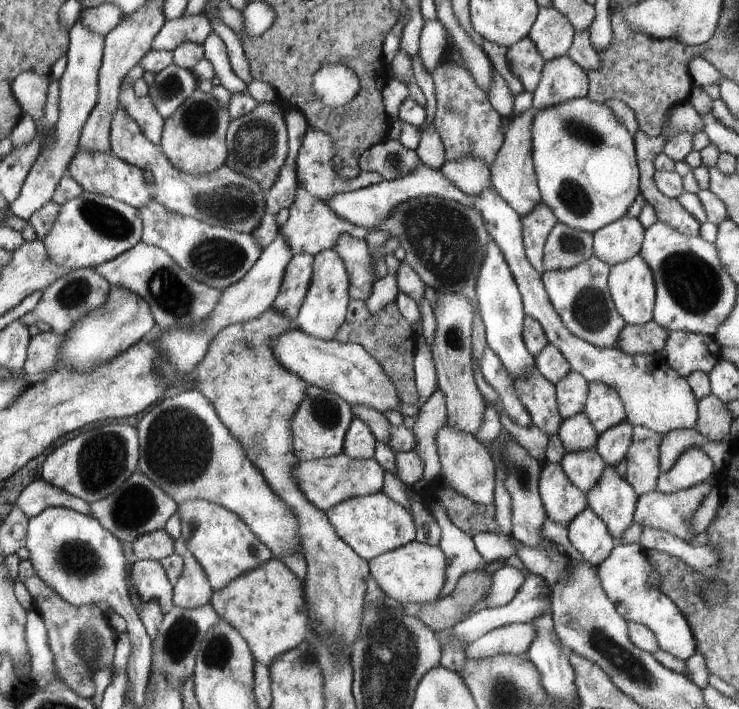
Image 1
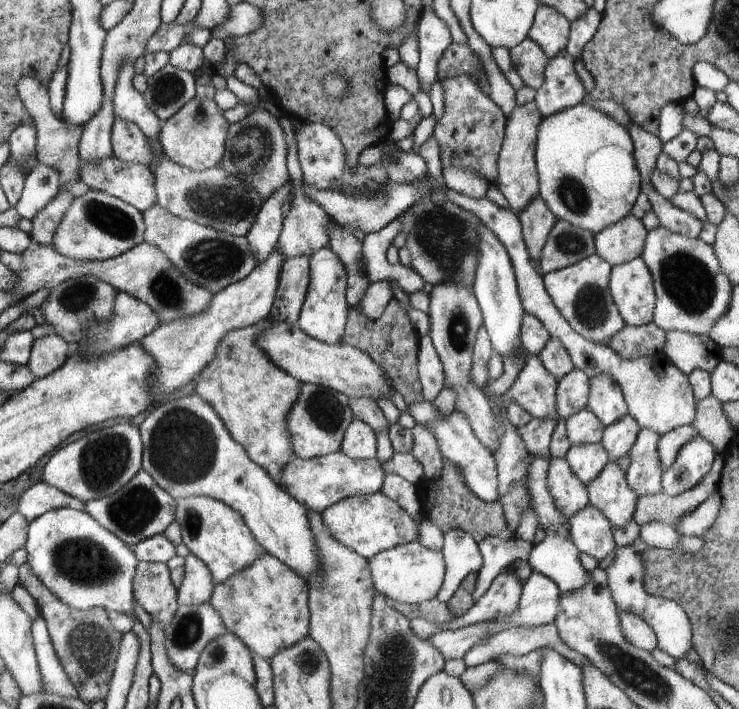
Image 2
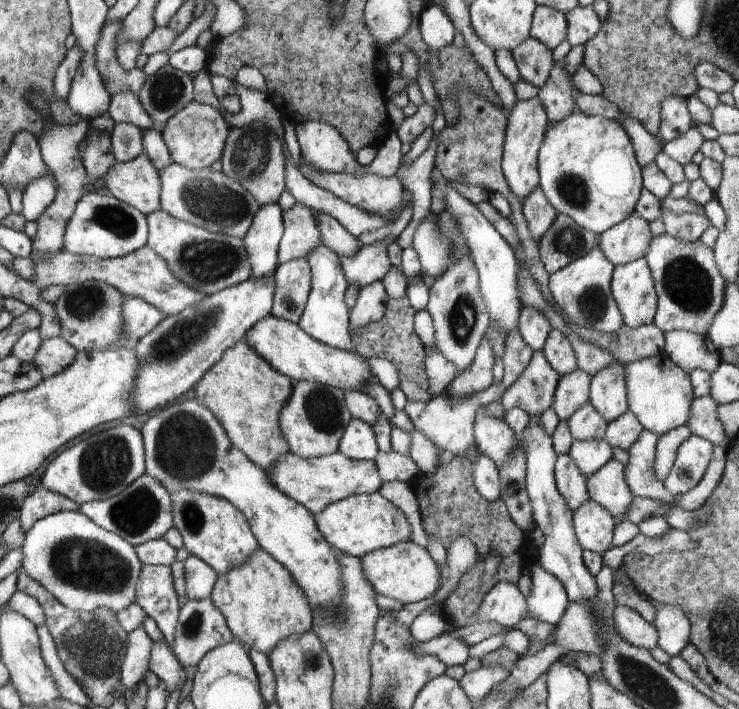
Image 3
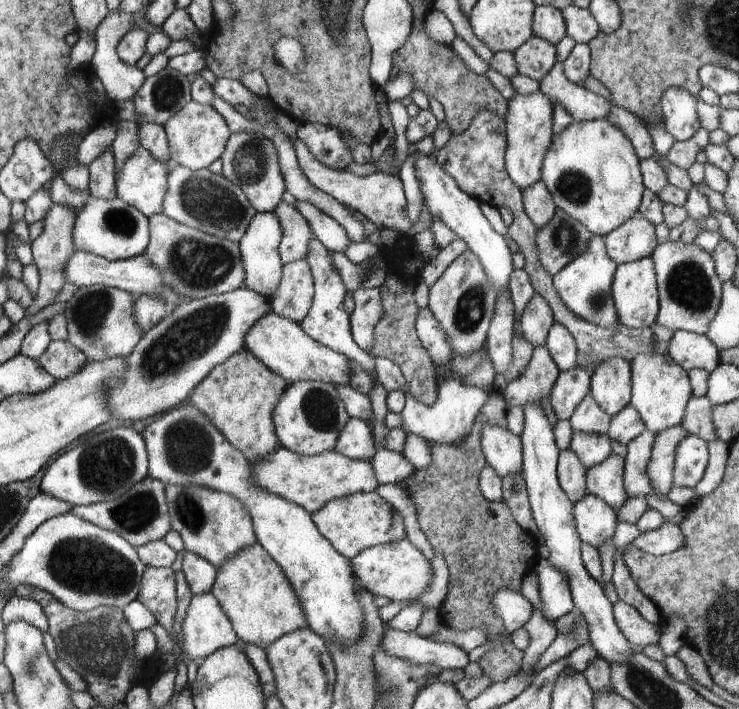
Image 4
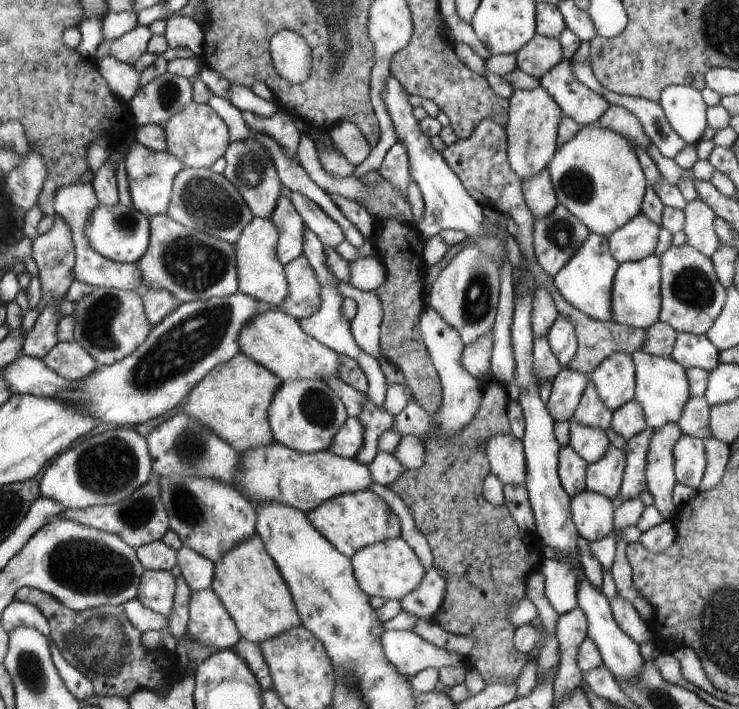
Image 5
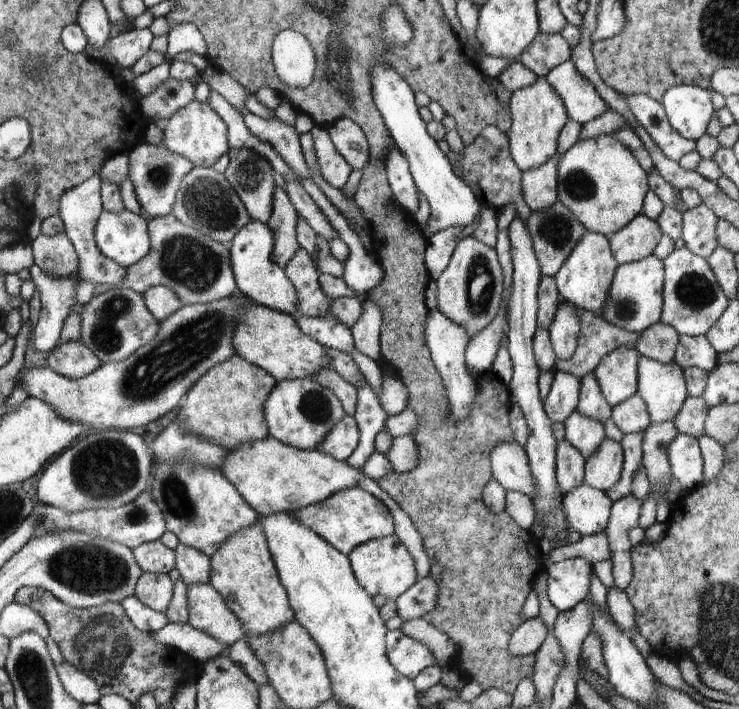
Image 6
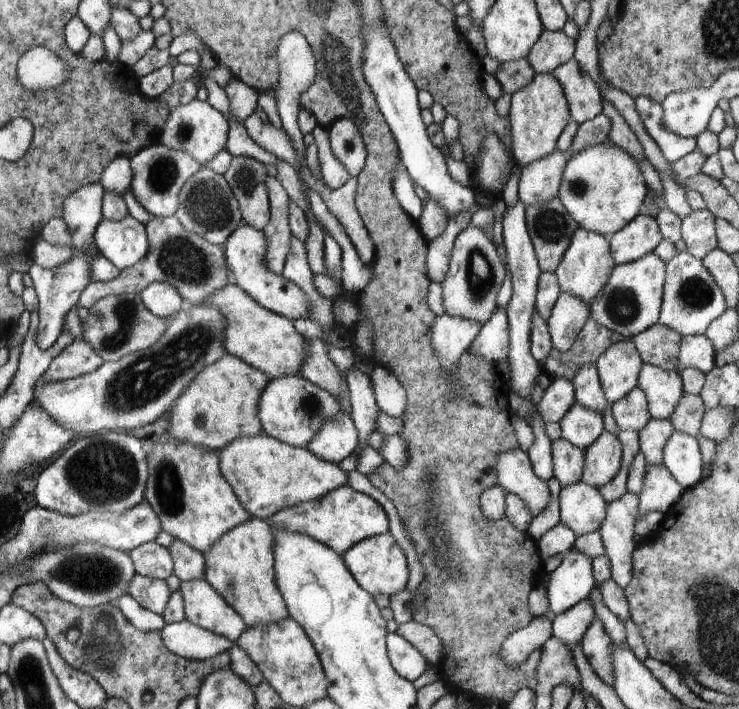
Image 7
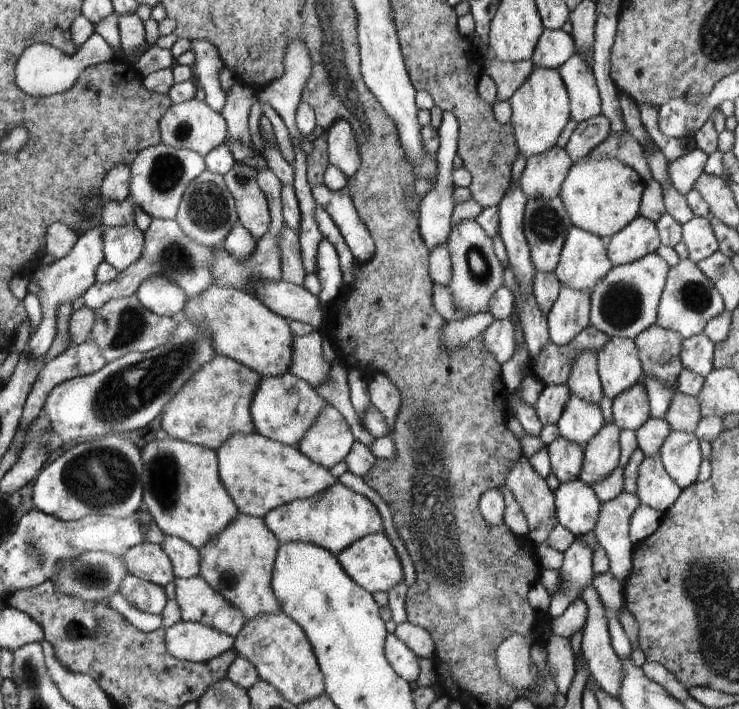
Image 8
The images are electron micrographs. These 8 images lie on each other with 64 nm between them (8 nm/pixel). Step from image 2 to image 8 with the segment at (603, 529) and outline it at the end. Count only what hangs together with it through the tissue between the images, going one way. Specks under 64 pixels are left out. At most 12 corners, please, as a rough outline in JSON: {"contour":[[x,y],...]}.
{"contour":[[578,479],[553,494],[557,523],[576,537],[596,528],[602,502]]}

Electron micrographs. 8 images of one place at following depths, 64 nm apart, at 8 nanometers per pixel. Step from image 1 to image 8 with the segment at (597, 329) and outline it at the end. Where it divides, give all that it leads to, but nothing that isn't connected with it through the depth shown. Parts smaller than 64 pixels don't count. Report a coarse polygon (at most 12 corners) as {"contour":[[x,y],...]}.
{"contour":[[572,226],[554,274],[588,292],[612,270],[606,239]]}

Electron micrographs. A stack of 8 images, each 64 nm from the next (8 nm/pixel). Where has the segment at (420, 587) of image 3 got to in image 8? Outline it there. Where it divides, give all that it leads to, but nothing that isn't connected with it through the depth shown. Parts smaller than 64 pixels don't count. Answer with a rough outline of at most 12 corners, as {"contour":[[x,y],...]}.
{"contour":[[385,533],[370,534],[336,558],[369,594],[405,582]]}

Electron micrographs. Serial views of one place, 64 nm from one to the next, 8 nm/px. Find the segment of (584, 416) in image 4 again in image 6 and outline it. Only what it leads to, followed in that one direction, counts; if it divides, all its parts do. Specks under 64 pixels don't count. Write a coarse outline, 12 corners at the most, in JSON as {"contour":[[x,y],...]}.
{"contour":[[594,373],[580,377],[579,401],[584,416],[604,423],[612,407]]}

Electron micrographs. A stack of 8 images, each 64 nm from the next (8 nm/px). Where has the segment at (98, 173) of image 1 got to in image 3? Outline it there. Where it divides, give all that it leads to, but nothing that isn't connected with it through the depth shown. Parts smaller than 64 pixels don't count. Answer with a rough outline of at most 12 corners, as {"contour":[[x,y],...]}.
{"contour":[[146,153],[109,168],[110,195],[146,216],[161,209],[160,171]]}

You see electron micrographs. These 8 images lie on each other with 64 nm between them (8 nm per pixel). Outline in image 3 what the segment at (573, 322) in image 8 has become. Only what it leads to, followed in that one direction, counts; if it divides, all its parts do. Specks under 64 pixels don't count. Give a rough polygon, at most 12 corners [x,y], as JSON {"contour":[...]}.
{"contour":[[557,328],[541,351],[560,377],[578,369],[571,342]]}

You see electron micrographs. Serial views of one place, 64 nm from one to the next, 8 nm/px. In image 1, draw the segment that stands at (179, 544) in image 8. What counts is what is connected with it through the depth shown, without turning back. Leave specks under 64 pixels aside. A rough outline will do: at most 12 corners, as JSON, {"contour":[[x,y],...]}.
{"contour":[[187,551],[172,588],[174,607],[196,609],[213,594],[204,570]]}

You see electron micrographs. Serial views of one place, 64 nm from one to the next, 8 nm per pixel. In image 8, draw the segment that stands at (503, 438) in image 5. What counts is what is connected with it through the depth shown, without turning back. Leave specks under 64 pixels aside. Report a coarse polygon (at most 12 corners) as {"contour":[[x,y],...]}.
{"contour":[[524,455],[504,485],[524,510],[541,569],[560,570],[548,546],[556,528],[554,494]]}

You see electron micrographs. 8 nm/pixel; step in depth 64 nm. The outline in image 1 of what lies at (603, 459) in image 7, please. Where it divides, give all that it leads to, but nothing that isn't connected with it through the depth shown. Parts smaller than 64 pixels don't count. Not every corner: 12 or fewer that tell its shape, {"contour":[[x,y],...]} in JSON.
{"contour":[[605,466],[587,507],[618,540],[635,522],[634,490]]}

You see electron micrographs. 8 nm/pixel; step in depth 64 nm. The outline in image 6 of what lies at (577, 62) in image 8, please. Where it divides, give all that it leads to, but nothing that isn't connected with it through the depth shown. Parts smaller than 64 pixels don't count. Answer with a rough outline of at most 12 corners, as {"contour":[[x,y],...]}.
{"contour":[[570,59],[545,77],[569,118],[586,124],[609,110]]}

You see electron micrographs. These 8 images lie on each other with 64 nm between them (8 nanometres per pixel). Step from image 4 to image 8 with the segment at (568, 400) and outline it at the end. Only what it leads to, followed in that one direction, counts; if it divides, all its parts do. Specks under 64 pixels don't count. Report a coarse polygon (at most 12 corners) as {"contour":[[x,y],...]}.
{"contour":[[567,384],[546,386],[534,404],[540,423],[558,423],[570,398]]}

